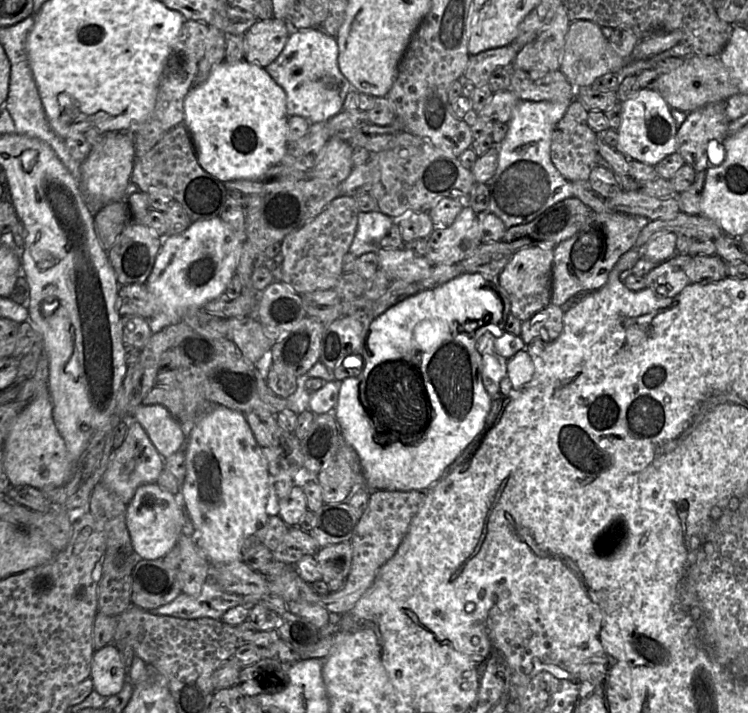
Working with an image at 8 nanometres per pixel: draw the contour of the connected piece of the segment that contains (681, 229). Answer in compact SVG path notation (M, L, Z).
M680 212L676 218L671 220L657 219L648 222L640 232L634 247L642 247L655 234L671 232L687 237L708 237L712 240L724 234L718 224L709 218Z

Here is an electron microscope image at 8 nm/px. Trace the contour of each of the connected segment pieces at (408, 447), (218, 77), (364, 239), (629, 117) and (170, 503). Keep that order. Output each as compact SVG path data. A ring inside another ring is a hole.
M463 273L447 283L431 289L422 289L415 295L409 296L396 305L390 307L374 320L364 319L362 332L361 355L364 358L364 367L360 375L349 377L342 381L338 402L333 411L343 439L354 448L360 459L366 488L370 491L400 490L400 491L427 491L447 473L456 459L463 459L475 437L482 431L486 433L485 422L492 404L491 397L484 388L482 380L482 359L477 349L478 340L485 332L500 338L505 332L505 324L510 315L511 304L504 289L499 285L498 276L491 279L493 290L503 304L502 319L499 324L490 320L491 314L486 315L486 309L491 309L491 299L486 299L483 292L487 279L480 273Z
M244 59L236 62L222 61L217 64L210 72L206 81L196 87L192 87L184 100L184 122L183 124L188 129L192 143L196 152L197 161L200 166L209 174L216 177L222 182L248 179L260 179L272 166L279 164L286 153L287 148L287 133L288 133L288 114L286 112L286 93L273 80L265 68L249 63Z
M379 210L359 212L355 235L348 252L357 257L369 252L377 253L381 249L381 239L394 223L392 217Z
M640 89L638 94L620 103L622 122L617 129L618 143L615 149L627 158L655 166L666 156L677 151L678 127L672 117L671 107L654 89Z
M156 483L140 485L127 503L126 525L132 546L141 560L164 558L178 542L185 525L185 516L175 497Z

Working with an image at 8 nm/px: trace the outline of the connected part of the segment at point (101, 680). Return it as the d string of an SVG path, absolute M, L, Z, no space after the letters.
M115 644L94 652L89 677L93 681L93 690L104 697L113 696L123 688L128 671Z

